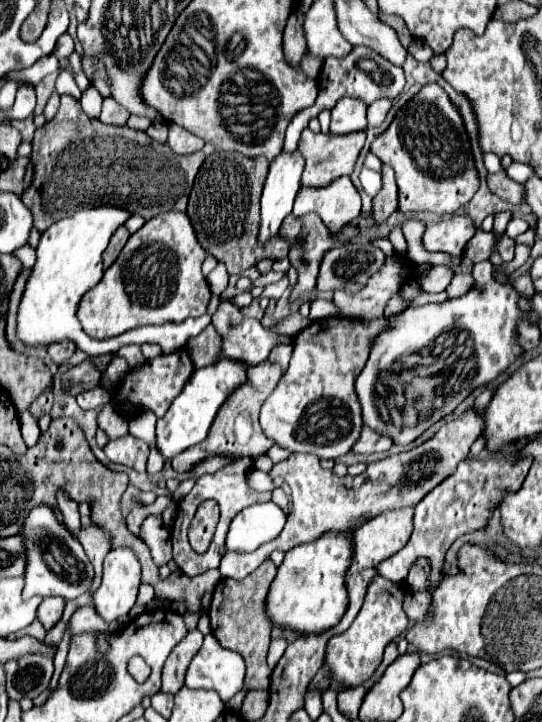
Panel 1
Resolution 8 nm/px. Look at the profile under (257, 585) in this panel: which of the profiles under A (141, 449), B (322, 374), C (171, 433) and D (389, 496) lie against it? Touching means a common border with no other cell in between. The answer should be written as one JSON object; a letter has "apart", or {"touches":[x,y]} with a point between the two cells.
{"A":"apart","B":"apart","C":"apart","D":{"touches":[247,574]}}

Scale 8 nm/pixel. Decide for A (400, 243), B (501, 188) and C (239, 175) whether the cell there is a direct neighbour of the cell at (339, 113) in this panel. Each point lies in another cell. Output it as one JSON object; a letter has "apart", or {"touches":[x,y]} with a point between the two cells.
{"A":"apart","B":"apart","C":"apart"}

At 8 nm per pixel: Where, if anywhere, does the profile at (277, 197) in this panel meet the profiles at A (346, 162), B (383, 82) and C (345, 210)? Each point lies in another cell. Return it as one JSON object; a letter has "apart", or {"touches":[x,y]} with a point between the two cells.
{"A":{"touches":[303,167]},"B":{"touches":[289,152]},"C":{"touches":[294,199]}}

